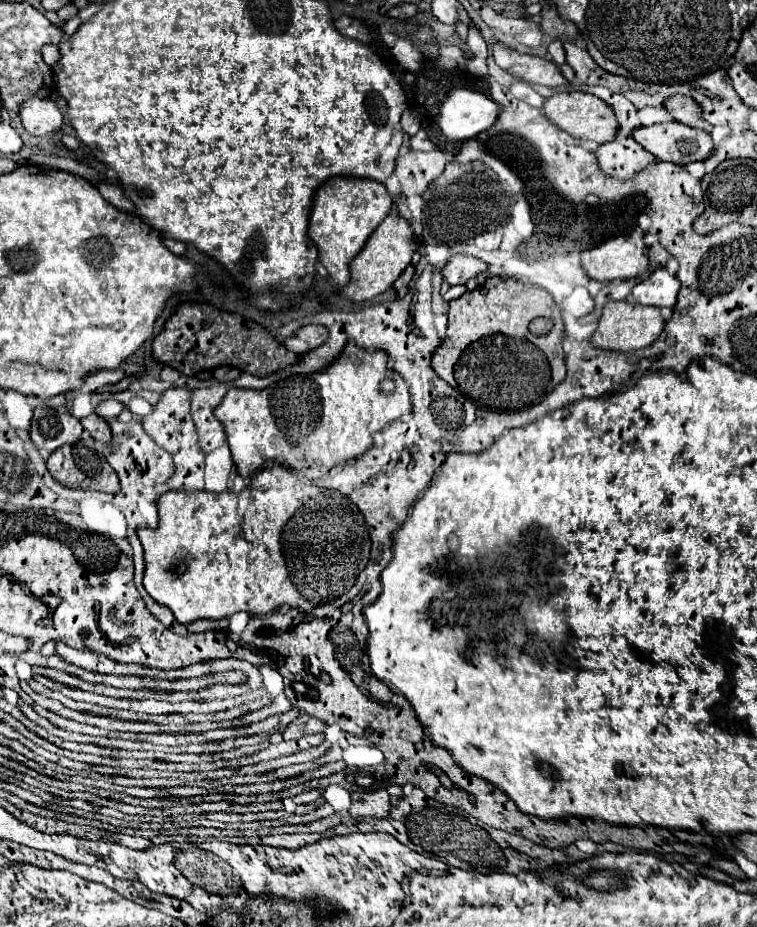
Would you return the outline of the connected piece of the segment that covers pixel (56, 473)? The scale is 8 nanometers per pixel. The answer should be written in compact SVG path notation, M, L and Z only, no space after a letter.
M85 437L79 439L77 443L73 443L73 445L65 445L59 451L53 451L51 457L47 459L47 469L53 475L53 479L59 481L65 487L103 491L103 493L117 493L121 489L117 473L111 469L107 459L101 453L95 451L93 441L85 439Z

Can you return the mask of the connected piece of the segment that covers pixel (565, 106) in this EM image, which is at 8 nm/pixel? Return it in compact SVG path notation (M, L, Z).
M563 91L563 93L555 93L553 97L547 97L543 103L543 113L549 117L551 123L555 123L559 129L563 129L575 139L607 143L615 137L617 131L617 121L611 107L605 105L599 97L583 91Z

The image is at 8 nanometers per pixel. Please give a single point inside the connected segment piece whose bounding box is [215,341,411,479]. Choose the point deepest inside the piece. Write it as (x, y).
(309, 431)

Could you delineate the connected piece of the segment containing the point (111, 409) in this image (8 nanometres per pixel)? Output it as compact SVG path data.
M109 399L109 401L101 401L101 403L95 407L95 411L97 411L103 419L115 419L115 417L123 411L123 405L121 405L119 401Z

